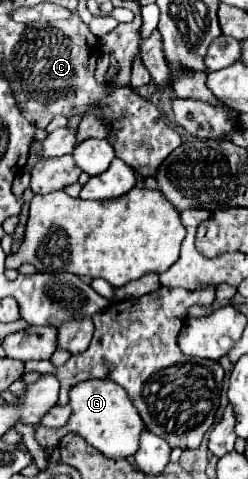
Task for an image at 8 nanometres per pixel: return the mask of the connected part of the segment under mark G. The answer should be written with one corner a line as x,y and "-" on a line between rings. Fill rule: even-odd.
87,380
83,384
77,384
71,388
71,402
69,402
73,414
67,426
63,428
35,428
35,440
43,448
55,448
59,440
75,432
81,438
85,438
93,448
97,448
107,458
131,458
139,450
139,436
145,430
145,424
137,412
137,408
131,404
127,392
113,384
111,380

